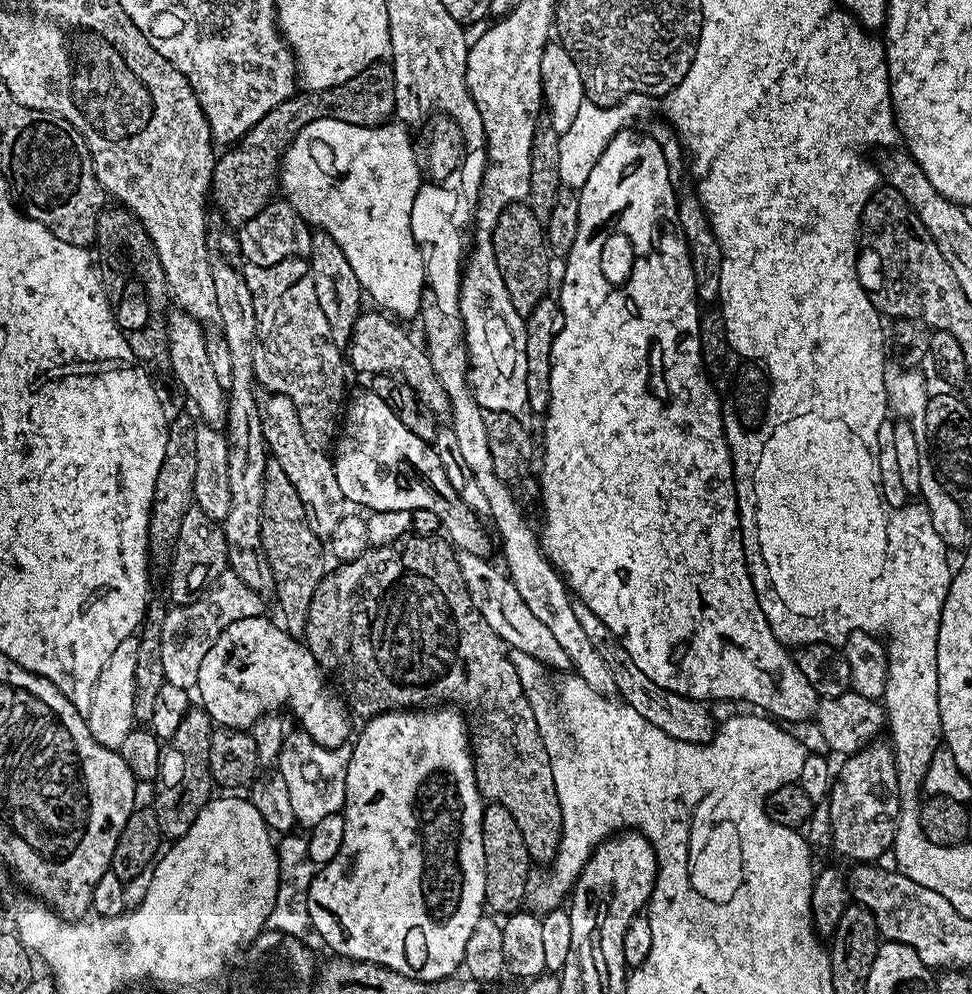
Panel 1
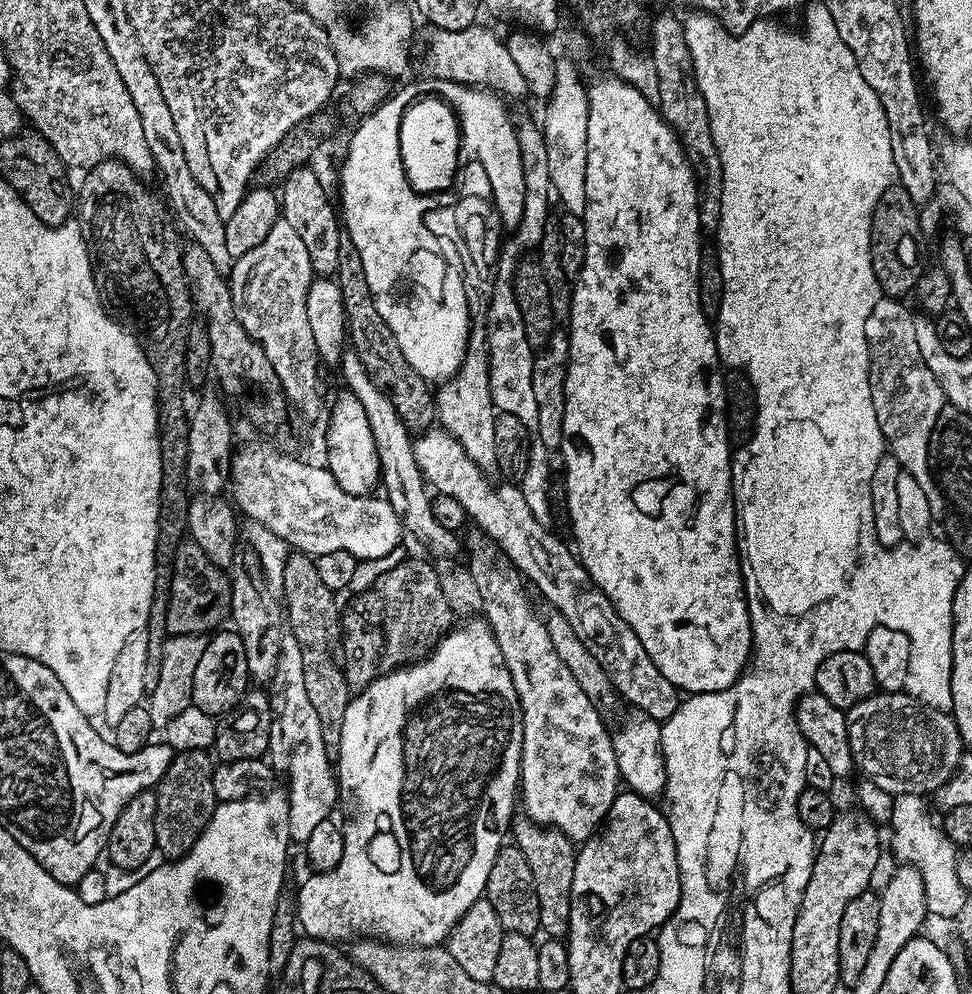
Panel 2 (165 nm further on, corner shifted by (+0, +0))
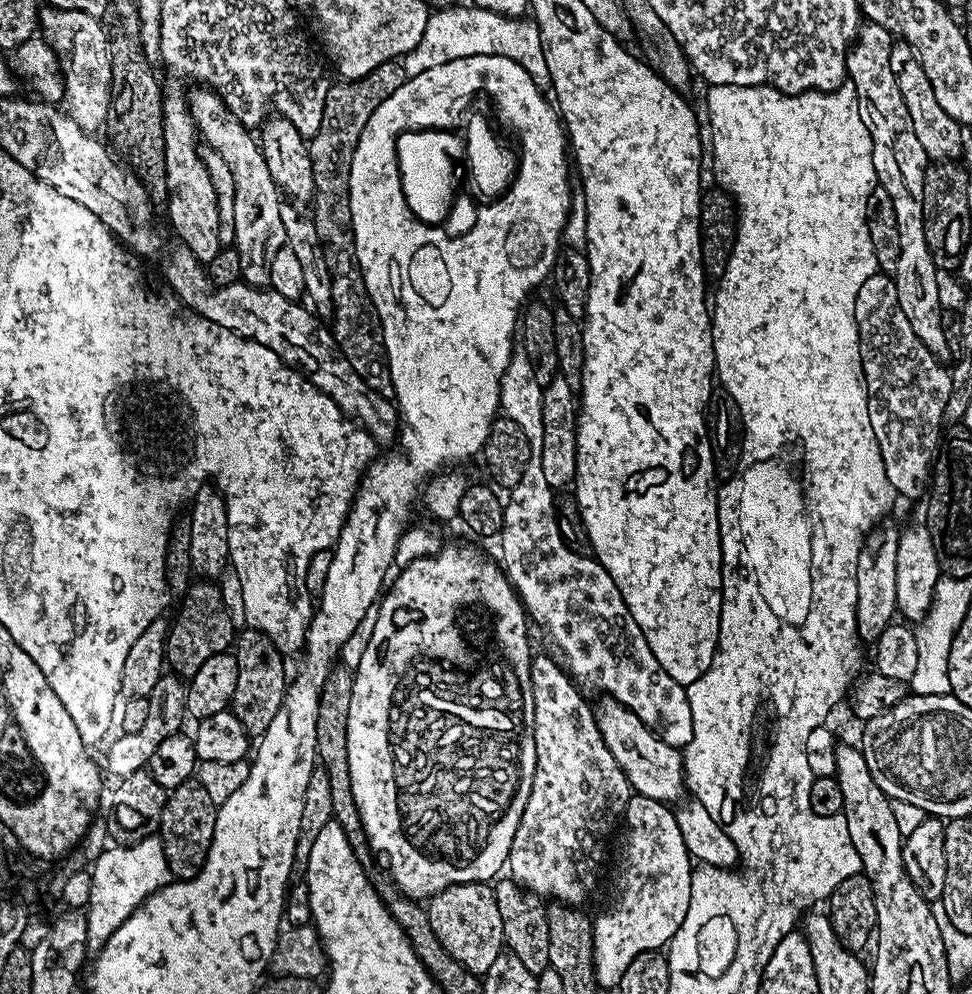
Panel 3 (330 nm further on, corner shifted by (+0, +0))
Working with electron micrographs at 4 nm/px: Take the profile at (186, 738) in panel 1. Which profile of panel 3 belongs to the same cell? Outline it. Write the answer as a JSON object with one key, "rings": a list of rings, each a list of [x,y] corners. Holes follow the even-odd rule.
{"rings":[[[195,782],[183,784],[168,792],[158,835],[164,847],[169,873],[173,877],[191,878],[202,870],[214,838],[217,807],[217,804],[210,802],[210,794],[206,794],[206,790],[202,790],[202,786]]]}

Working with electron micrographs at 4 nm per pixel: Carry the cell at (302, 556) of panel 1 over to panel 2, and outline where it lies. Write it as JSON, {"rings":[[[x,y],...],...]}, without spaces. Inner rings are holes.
{"rings":[[[293,551],[286,558],[279,587],[284,591],[282,608],[286,613],[287,631],[298,642],[298,650],[302,650],[302,679],[306,682],[306,698],[310,698],[318,713],[322,742],[330,750],[339,749],[350,689],[334,651],[342,635],[342,612],[336,609],[337,597],[323,584],[315,559],[303,552]]]}

